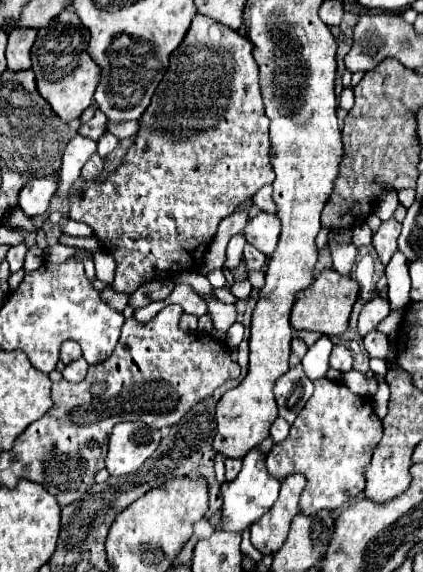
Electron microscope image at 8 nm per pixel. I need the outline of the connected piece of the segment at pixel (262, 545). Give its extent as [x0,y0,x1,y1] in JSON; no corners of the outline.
[251,475,305,555]

